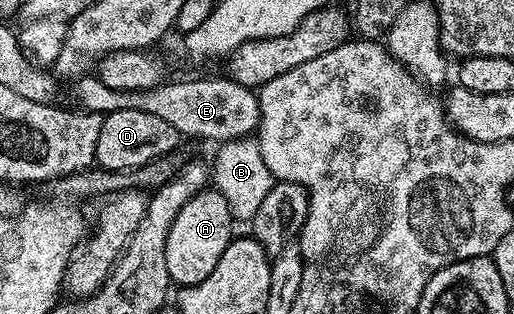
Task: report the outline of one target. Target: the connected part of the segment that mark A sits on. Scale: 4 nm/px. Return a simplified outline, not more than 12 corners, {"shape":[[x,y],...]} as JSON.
{"shape":[[217,189],[176,213],[166,260],[171,284],[195,287],[235,238]]}

